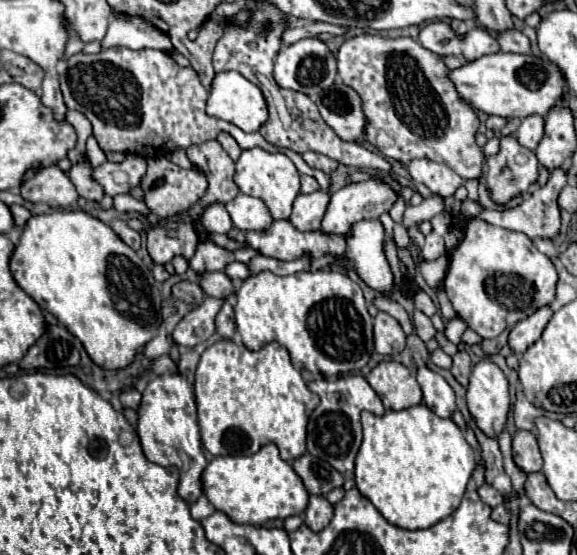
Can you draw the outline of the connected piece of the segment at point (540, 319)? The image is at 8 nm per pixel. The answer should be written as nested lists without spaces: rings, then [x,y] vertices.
[[[544,306],[538,312],[534,312],[532,316],[528,316],[526,320],[520,320],[510,330],[510,336],[508,336],[508,346],[512,348],[512,352],[518,356],[522,352],[526,352],[526,348],[530,344],[534,344],[534,340],[538,340],[538,336],[542,336],[542,330],[548,324],[550,316],[552,316],[552,310],[548,306]]]

